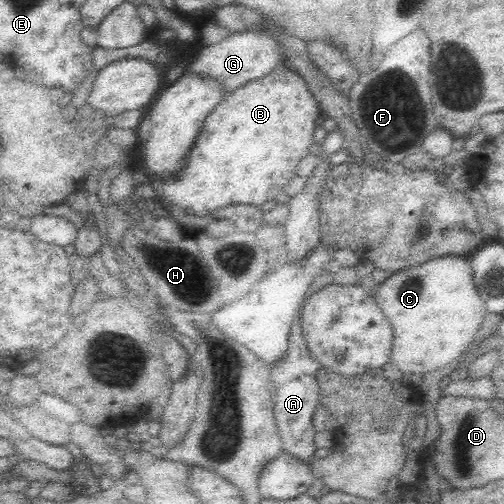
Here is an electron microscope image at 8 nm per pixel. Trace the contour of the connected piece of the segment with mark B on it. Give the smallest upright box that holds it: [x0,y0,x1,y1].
[152,66,320,218]

